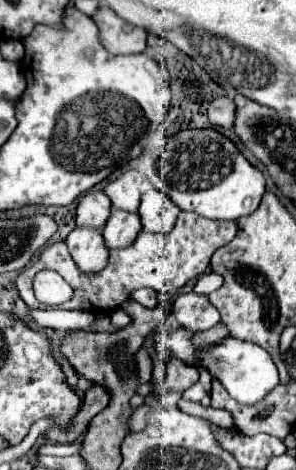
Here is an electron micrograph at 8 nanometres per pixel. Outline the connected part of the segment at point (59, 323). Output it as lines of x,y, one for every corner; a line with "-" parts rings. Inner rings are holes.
30,309
29,315
42,327
52,327
52,329
84,329
94,323
96,315
90,311
62,311
62,309

